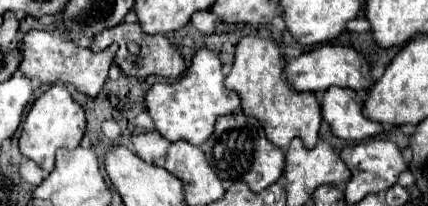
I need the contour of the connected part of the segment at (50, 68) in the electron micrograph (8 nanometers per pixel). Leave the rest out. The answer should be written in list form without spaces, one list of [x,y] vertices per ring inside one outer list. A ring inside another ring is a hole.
[[[30,30],[20,46],[24,60],[20,64],[22,74],[30,78],[40,78],[46,84],[74,84],[82,94],[86,96],[98,96],[106,78],[108,70],[114,62],[114,46],[102,50],[102,52],[92,52],[88,48],[80,48],[72,40],[68,40],[64,34],[54,34],[52,30]]]

